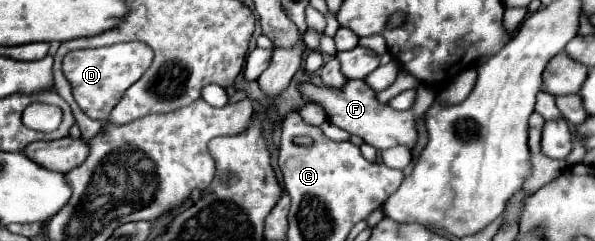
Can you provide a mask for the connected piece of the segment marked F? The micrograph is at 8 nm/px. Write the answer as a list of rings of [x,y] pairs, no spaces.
[[[347,81],[345,89],[329,89],[329,87],[315,87],[311,83],[305,83],[301,87],[301,93],[305,97],[309,97],[311,101],[319,103],[329,121],[341,129],[345,129],[351,135],[359,135],[365,143],[373,145],[375,149],[383,151],[383,149],[391,149],[397,145],[403,145],[407,149],[415,149],[417,141],[419,141],[419,133],[417,133],[417,121],[423,121],[429,107],[433,105],[433,97],[435,97],[435,89],[429,85],[419,85],[417,87],[417,97],[411,109],[407,111],[395,111],[389,105],[383,105],[375,99],[375,91],[367,87],[365,81]]]

